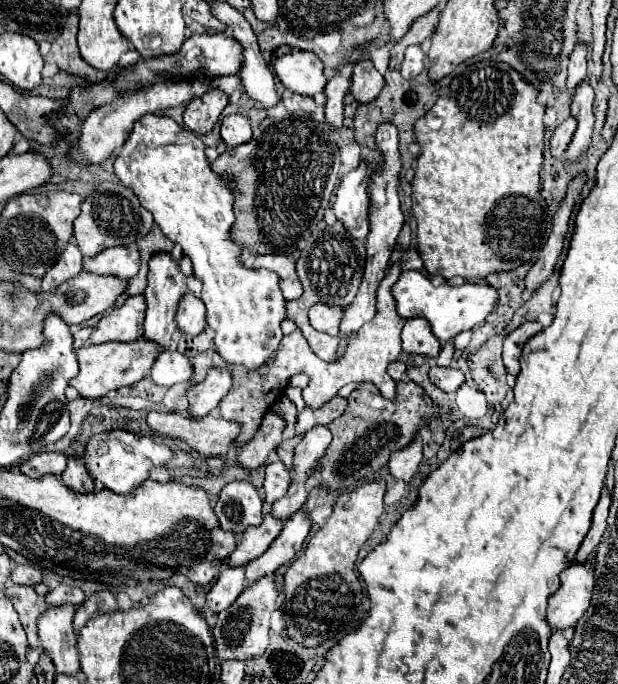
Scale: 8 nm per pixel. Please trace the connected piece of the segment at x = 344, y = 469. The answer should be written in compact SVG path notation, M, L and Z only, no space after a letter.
M398 381L396 391L396 401L384 399L378 387L370 383L360 383L360 387L350 393L344 415L328 425L334 439L314 467L314 471L322 475L322 485L326 489L338 493L354 489L360 479L372 477L384 469L392 451L408 447L412 437L416 437L424 425L440 419L440 405L436 405L418 383Z

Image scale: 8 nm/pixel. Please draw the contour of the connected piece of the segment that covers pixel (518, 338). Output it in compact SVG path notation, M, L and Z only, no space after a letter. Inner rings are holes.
M528 321L524 325L520 325L516 331L512 331L506 339L504 339L504 365L508 369L508 373L512 375L518 375L520 371L520 353L522 353L522 347L524 343L534 337L538 331L542 331L542 323L538 321Z

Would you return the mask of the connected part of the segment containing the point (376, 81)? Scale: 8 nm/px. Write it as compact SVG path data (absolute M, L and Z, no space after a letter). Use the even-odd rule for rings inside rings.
M362 59L354 65L350 93L358 103L370 103L384 87L384 77L374 69L370 59Z

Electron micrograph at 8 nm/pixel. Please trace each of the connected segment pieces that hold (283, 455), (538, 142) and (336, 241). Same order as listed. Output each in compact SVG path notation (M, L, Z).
M292 437L292 439L288 439L288 441L282 441L280 445L278 445L278 449L276 449L276 453L278 453L278 457L280 457L280 461L290 469L292 467L292 461L294 461L294 447L298 445L298 441L300 441L302 437Z
M480 59L462 69L470 69L470 77L468 77L468 73L454 75L454 79L448 85L448 89L444 91L444 95L440 95L438 101L434 103L434 107L414 123L414 135L416 135L416 143L420 145L420 155L416 159L416 169L414 169L416 175L412 179L412 215L418 223L418 229L416 229L418 247L416 249L430 275L442 275L444 279L452 279L456 275L460 275L464 279L474 279L474 277L484 279L490 273L514 271L516 267L532 261L534 255L542 247L544 233L546 233L546 217L548 217L546 203L540 195L540 167L542 167L542 153L544 153L544 123L542 123L544 107L538 105L538 101L536 101L538 91L530 83L526 83L522 79L522 75L518 71L514 71L512 67L508 67L506 63Z
M336 221L332 227L318 231L306 243L306 247L302 249L302 253L296 261L296 273L304 287L304 295L300 299L286 301L286 315L290 321L294 321L298 325L302 335L308 339L312 351L324 361L334 361L338 337L316 331L308 321L308 309L314 303L326 303L330 307L342 307L342 309L348 307L348 303L352 303L352 299L358 293L362 273L364 273L364 263L366 263L364 241L352 239L352 235L348 235L348 231L344 231L344 225L340 221Z

